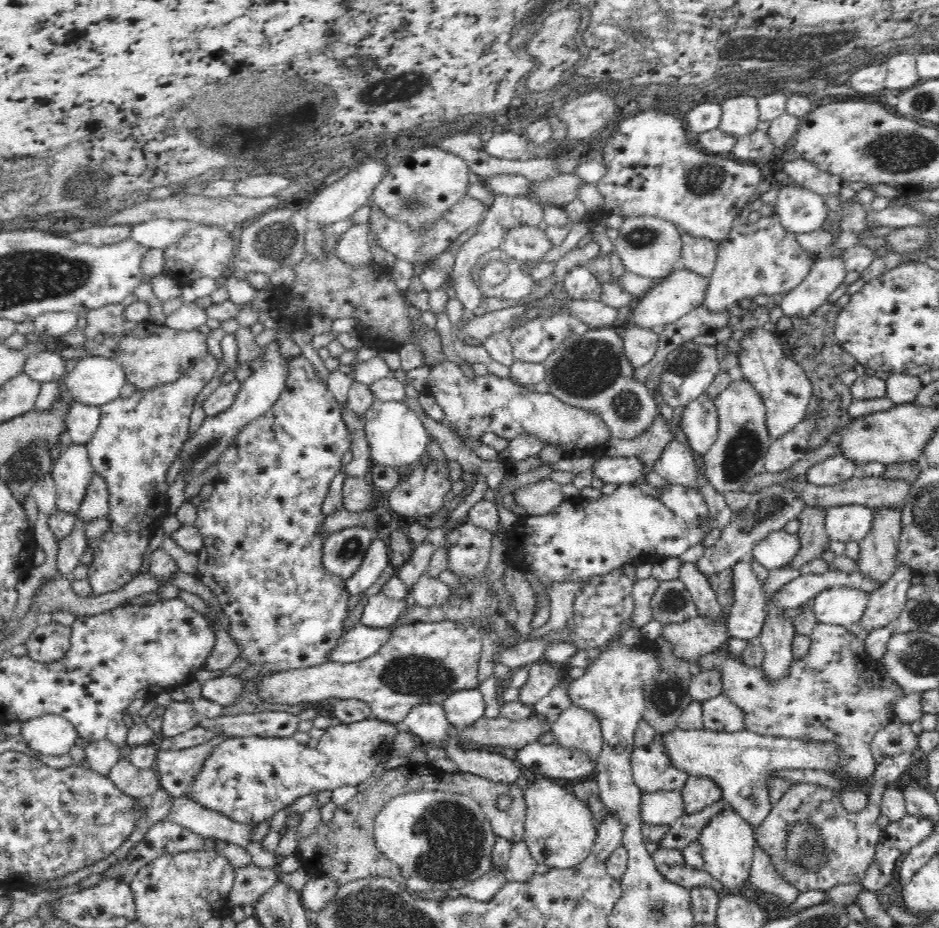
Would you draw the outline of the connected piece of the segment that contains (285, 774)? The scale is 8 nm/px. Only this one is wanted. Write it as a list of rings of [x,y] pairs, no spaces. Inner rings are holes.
[[[370,718],[354,722],[330,726],[319,740],[315,748],[302,745],[291,738],[265,738],[260,736],[234,736],[226,738],[220,746],[216,746],[206,758],[200,773],[192,784],[188,797],[197,804],[210,810],[217,810],[234,822],[253,824],[268,820],[276,812],[290,807],[298,798],[322,791],[334,791],[345,785],[358,787],[374,774],[375,769],[383,762],[384,756],[393,746],[398,731],[393,724]]]

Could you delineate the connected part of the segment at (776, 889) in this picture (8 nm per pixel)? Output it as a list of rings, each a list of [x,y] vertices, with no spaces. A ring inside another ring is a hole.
[[[755,842],[755,850],[753,851],[753,862],[748,884],[750,889],[760,889],[764,892],[773,893],[790,904],[796,900],[800,893],[795,886],[780,878],[772,864],[770,855],[766,855],[766,852],[760,849],[757,842]]]

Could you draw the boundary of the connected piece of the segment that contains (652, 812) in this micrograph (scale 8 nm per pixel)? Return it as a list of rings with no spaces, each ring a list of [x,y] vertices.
[[[680,790],[642,793],[641,820],[643,822],[653,825],[671,825],[682,815],[684,815],[684,806]]]

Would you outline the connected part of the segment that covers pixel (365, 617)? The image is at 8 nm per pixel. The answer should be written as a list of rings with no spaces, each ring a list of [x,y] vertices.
[[[377,588],[366,596],[368,603],[361,614],[359,624],[372,628],[390,627],[398,620],[400,613],[405,608],[403,600],[396,600],[386,596]]]

